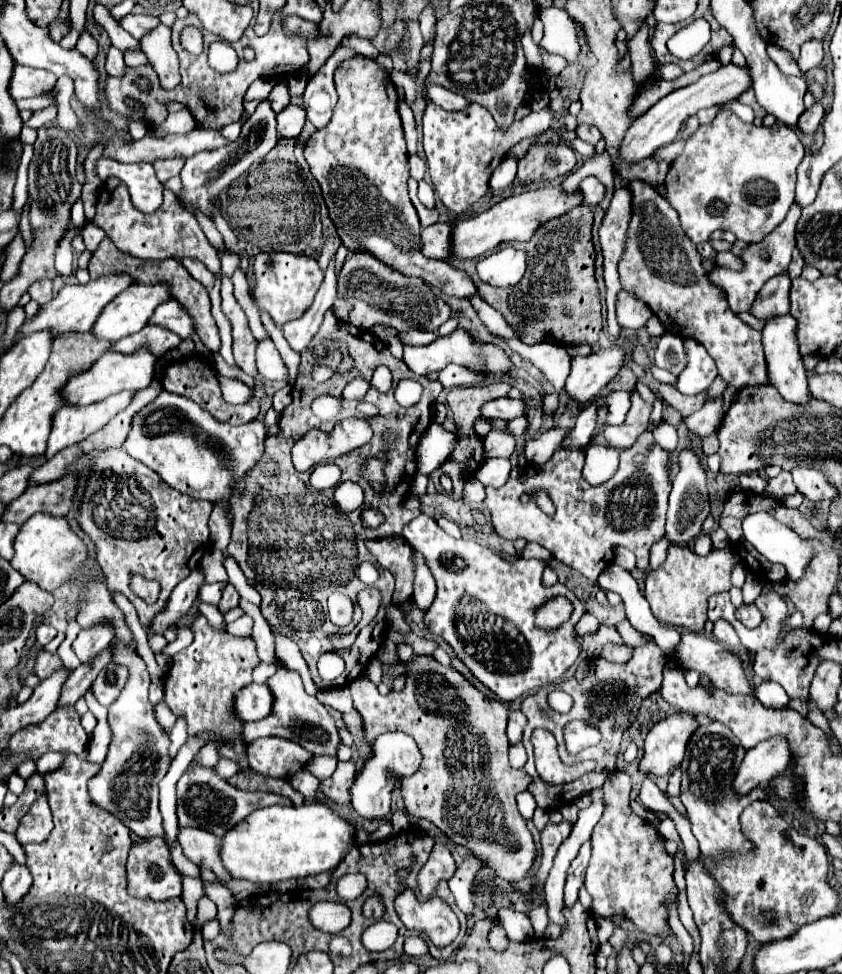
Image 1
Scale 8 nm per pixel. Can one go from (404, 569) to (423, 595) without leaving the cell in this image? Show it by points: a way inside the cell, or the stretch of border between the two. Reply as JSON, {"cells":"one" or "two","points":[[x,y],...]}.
{"cells":"two","points":[[411,600],[414,591],[416,569],[416,564],[414,564],[414,550]]}

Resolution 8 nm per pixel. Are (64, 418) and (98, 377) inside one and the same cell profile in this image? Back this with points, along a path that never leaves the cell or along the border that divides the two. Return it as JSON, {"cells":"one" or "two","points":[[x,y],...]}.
{"cells":"two","points":[[67,404],[90,405],[96,403],[97,401],[105,400],[107,397],[110,397],[115,393],[120,393],[121,391],[129,390],[135,392]]}

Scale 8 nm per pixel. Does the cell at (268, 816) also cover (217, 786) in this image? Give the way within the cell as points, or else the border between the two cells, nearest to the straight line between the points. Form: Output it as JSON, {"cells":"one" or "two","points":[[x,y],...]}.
{"cells":"two","points":[[221,838],[225,836],[225,833],[233,829],[234,826],[240,825],[241,821],[244,821],[257,809],[273,805],[291,806],[294,802]]}

